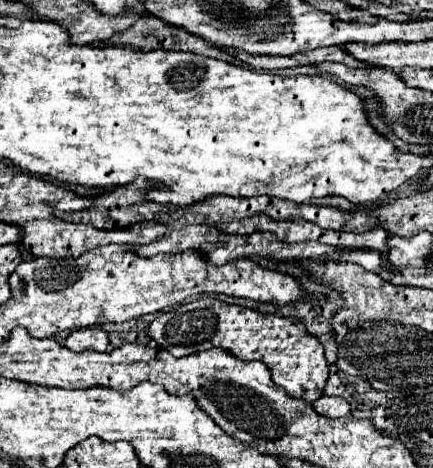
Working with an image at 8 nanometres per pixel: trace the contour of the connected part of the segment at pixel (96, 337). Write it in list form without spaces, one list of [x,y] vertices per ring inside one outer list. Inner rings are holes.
[[[91,327],[91,329],[77,329],[73,331],[67,339],[65,339],[65,347],[71,349],[71,351],[99,351],[103,353],[109,345],[109,339],[107,339],[107,333],[101,331],[99,327]]]

